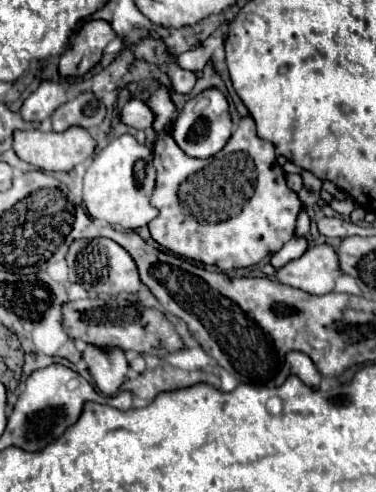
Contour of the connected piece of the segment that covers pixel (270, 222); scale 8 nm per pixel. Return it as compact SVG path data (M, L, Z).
M159 85L147 99L155 121L153 131L157 135L153 143L153 165L157 169L157 187L151 197L151 205L159 211L159 215L149 223L151 237L167 251L189 257L193 261L215 265L221 271L227 269L243 269L261 263L265 257L277 253L293 235L295 235L295 219L301 211L301 201L295 191L291 191L285 183L285 173L275 159L275 149L269 141L263 141L255 133L255 121L251 117L243 117L227 141L227 145L215 155L207 159L187 157L175 139L169 135L169 125L175 119L175 105L171 101L171 93L167 87Z

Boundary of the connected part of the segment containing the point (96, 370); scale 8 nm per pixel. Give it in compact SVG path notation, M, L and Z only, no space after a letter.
M87 345L83 351L83 359L101 393L115 395L121 389L125 373L129 369L121 349L99 349L95 345Z

